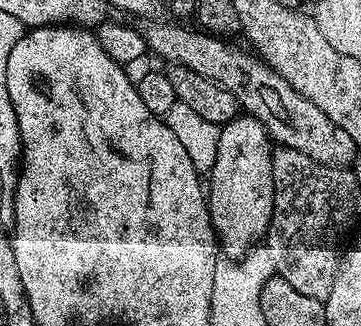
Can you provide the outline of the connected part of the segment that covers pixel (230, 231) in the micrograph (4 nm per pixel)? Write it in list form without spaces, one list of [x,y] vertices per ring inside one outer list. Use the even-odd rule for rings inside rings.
[[[240,115],[219,131],[217,163],[213,163],[205,189],[211,225],[222,252],[238,259],[266,238],[273,215],[273,142],[270,133],[255,117]]]

